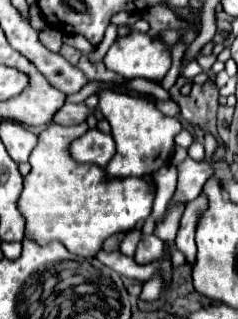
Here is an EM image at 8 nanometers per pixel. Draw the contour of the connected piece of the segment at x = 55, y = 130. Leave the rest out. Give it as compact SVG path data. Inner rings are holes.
M87 123L73 127L49 125L39 133L37 147L29 155L31 173L19 199L27 227L25 235L37 243L59 239L73 255L95 257L101 243L113 233L135 229L151 213L153 187L145 179L105 179L105 171L97 165L79 165L67 153L73 139L87 131Z

